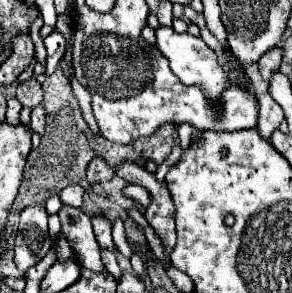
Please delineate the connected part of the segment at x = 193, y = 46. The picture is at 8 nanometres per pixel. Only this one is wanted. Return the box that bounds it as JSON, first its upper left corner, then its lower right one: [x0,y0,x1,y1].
[155,26,227,104]

